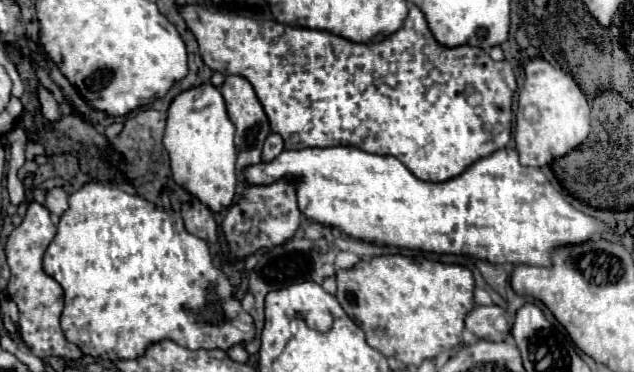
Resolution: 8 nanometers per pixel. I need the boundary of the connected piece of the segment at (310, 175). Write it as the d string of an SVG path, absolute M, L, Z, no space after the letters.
M335 146L335 148L303 148L303 150L297 150L297 152L281 152L273 162L265 164L257 164L253 168L247 168L245 172L245 178L251 182L251 184L273 184L275 180L279 178L295 178L295 176L301 176L301 182L297 182L297 198L299 198L299 210L301 214L305 214L307 218L311 220L317 220L319 224L323 226L333 226L333 228L339 228L341 232L347 232L349 236L357 238L357 240L363 240L363 242L373 242L373 244L379 244L379 246L397 246L397 248L413 248L413 250L427 250L427 252L437 252L437 254L467 254L467 256L475 256L475 258L481 258L481 260L487 260L487 262L493 262L493 264L505 264L505 262L511 262L511 264L529 264L529 266L551 266L551 256L555 250L559 248L565 248L565 246L579 246L579 244L585 244L587 240L593 240L593 238L599 238L607 232L611 232L609 226L605 226L601 220L593 218L593 216L587 216L585 212L573 208L561 192L557 192L551 182L547 180L547 176L539 170L539 168L527 168L527 166L521 166L519 162L519 154L513 150L513 148L503 148L503 150L497 150L493 152L491 156L487 158L481 158L477 160L477 164L471 164L461 176L455 176L447 182L423 182L419 180L417 176L413 176L397 158L393 156L373 156L369 152L363 152L359 148L345 148L345 146Z

